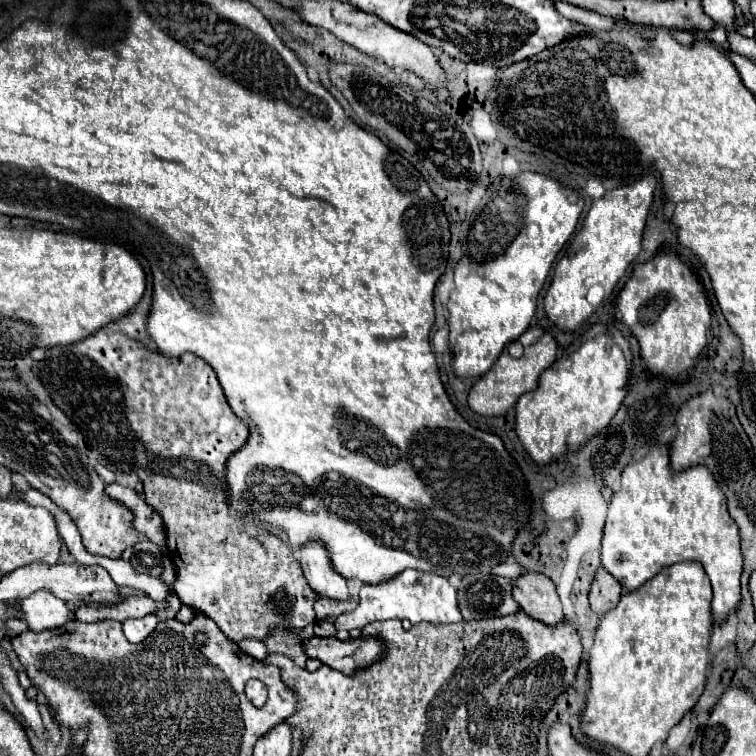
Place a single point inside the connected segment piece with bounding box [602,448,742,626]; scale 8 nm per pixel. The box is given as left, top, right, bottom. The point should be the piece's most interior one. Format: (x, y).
(658, 518)

